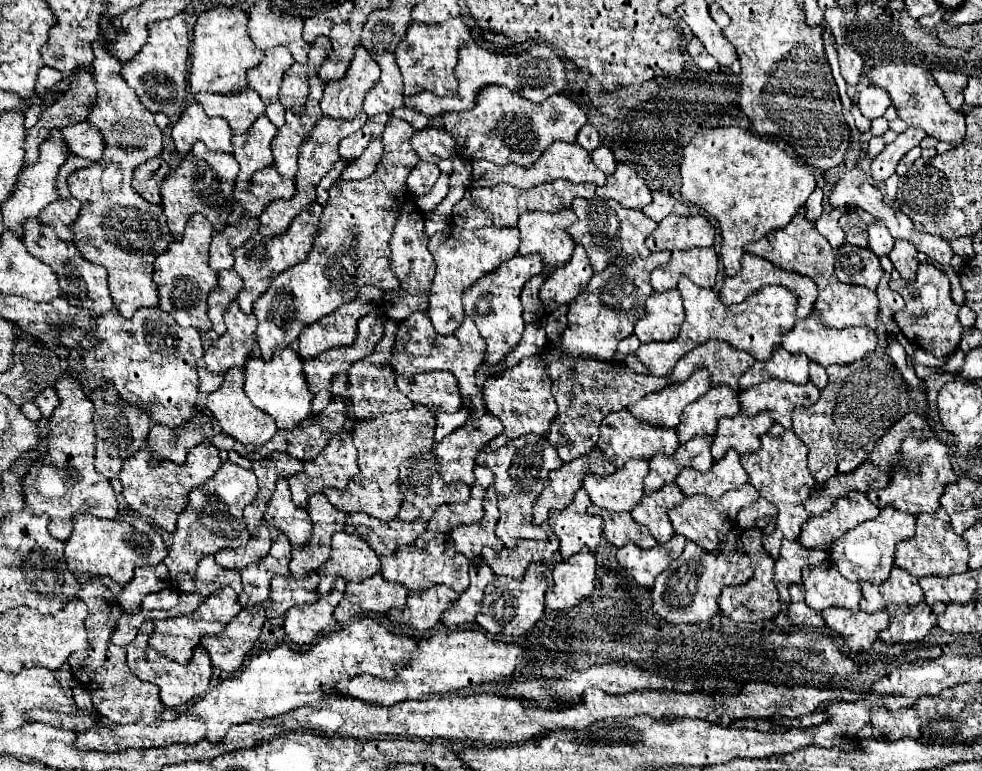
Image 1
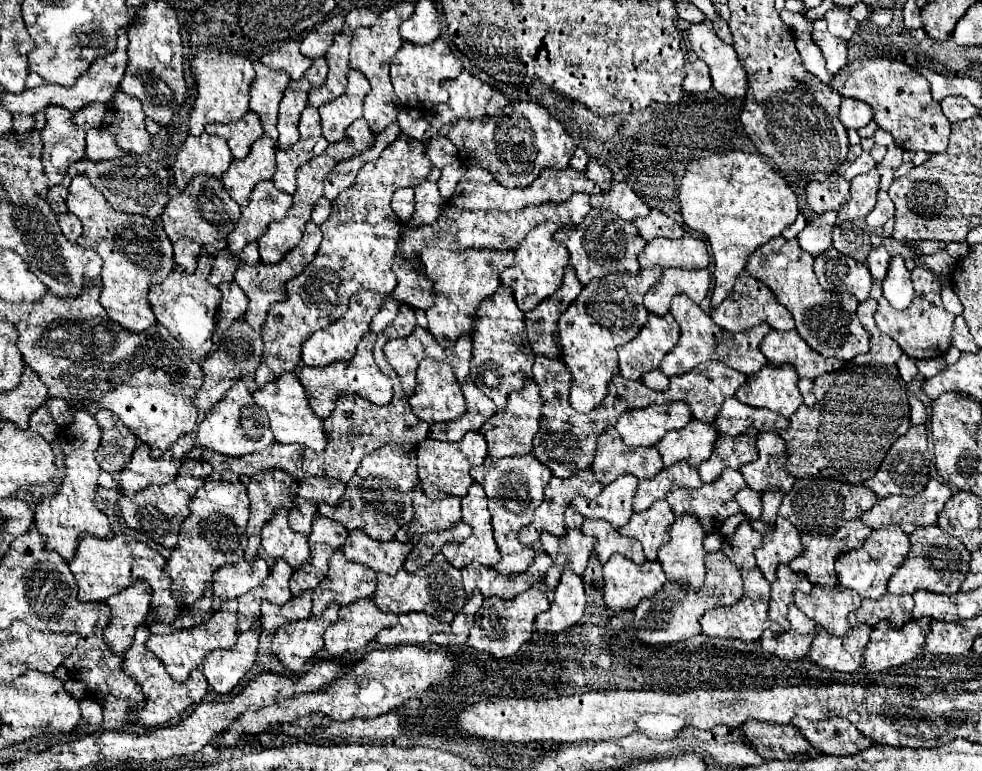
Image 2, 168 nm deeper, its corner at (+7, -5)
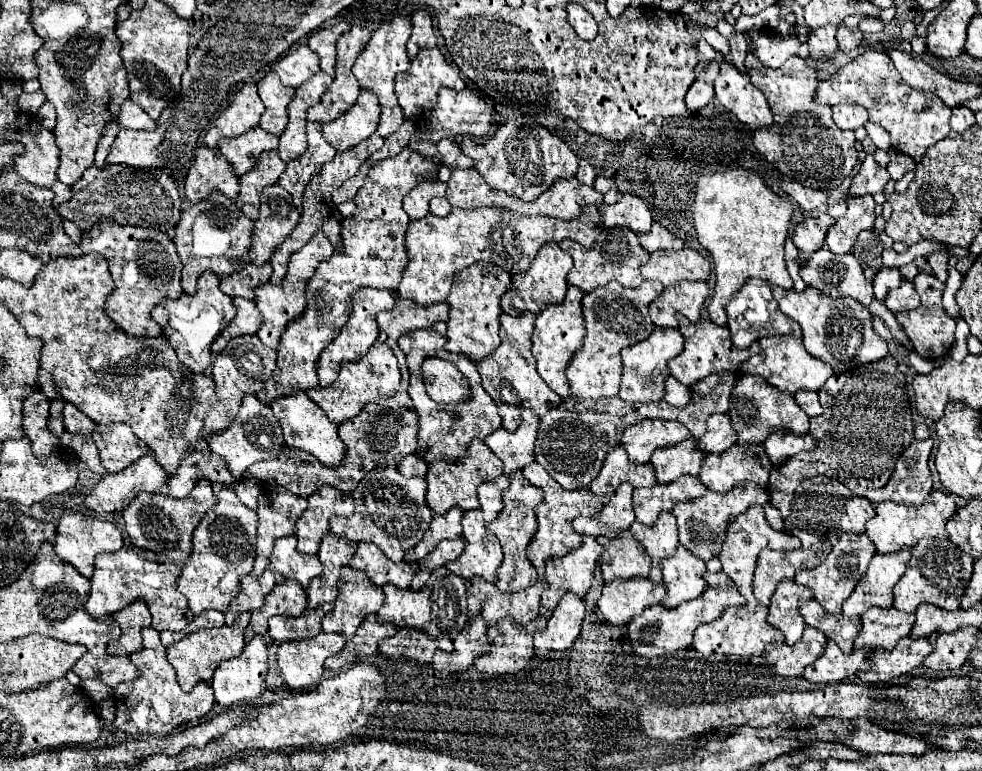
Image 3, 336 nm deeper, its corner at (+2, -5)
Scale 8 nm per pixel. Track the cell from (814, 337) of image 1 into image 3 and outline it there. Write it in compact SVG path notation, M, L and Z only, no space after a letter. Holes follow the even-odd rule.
M779 335L779 337L763 337L759 339L761 343L761 353L753 355L745 365L741 365L741 373L753 373L759 377L765 377L771 385L783 389L785 393L795 393L799 389L809 389L809 391L819 391L823 383L833 375L833 369L819 361L817 357L809 355L801 343L801 339L789 337L789 335Z

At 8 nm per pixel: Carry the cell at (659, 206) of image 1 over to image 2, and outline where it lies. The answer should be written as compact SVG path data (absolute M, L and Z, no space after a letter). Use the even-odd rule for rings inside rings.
M652 209L648 217L638 217L634 221L634 225L636 225L640 237L646 241L652 241L656 237L666 237L666 239L684 237L684 227L658 209Z

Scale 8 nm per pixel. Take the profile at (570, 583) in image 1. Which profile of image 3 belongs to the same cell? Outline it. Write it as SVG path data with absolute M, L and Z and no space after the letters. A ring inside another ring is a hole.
M565 591L557 609L549 617L545 631L537 631L535 637L535 655L545 655L547 651L563 651L573 645L581 631L585 615L585 601L571 591Z

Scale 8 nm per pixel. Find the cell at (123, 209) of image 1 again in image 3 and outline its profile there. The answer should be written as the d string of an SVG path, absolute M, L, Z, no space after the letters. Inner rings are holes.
M105 217L91 225L83 233L83 241L79 245L83 253L99 253L107 257L113 279L117 287L107 297L105 313L127 333L133 337L159 337L161 327L153 321L151 309L157 301L165 297L179 297L181 289L181 261L175 251L175 243L167 233L159 229L145 229L133 225L117 225L113 219Z

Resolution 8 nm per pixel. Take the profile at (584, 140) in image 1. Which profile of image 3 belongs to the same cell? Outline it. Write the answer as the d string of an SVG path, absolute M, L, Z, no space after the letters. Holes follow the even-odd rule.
M585 159L579 163L579 171L577 171L577 179L581 179L583 183L587 183L587 185L593 185L593 179L595 179L595 169L593 169L593 165L591 163L587 163Z

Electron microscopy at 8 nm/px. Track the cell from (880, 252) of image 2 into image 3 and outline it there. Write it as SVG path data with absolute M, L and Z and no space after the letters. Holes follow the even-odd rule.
M883 267L877 271L877 275L873 277L873 289L875 289L875 297L879 301L883 301L883 297L895 289L897 285L901 285L901 273L897 267Z

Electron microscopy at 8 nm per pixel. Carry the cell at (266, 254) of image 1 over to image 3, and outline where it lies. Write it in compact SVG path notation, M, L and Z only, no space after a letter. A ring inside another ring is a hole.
M319 229L313 239L301 249L301 251L295 251L289 259L289 269L287 269L287 275L283 277L283 281L279 285L273 285L273 283L263 283L259 285L257 289L253 289L255 297L257 297L257 309L261 311L263 315L263 323L261 323L261 329L259 329L259 339L263 341L263 345L267 347L273 347L277 349L279 345L279 339L281 339L281 333L285 331L285 325L293 319L297 319L303 311L305 311L305 285L309 281L309 277L313 275L313 269L329 259L333 255L333 245L331 241L327 239L327 235Z

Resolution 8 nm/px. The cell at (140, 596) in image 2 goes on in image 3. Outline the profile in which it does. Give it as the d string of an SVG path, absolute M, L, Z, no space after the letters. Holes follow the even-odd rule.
M133 601L125 609L113 613L115 621L121 627L121 637L107 645L107 651L113 655L131 655L141 649L141 629L151 625L149 605L145 601Z

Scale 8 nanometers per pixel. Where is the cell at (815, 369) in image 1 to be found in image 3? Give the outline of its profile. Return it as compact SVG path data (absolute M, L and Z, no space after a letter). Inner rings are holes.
M797 391L795 393L795 401L801 403L801 407L805 407L805 413L809 417L815 417L815 415L821 415L823 413L823 407L819 405L819 397L815 391Z

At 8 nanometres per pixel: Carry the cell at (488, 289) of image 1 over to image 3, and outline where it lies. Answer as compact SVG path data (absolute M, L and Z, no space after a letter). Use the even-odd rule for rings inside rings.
M501 311L501 345L491 355L477 361L481 385L491 395L491 399L497 403L499 415L503 419L503 427L509 431L517 429L523 409L531 407L539 417L543 417L549 409L561 403L561 397L539 377L535 369L535 359L531 357L533 323L535 323L533 313L509 315Z

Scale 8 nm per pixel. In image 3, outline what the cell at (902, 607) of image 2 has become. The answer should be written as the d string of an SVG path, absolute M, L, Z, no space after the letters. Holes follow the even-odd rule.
M871 607L861 615L861 631L855 639L855 647L893 649L901 637L911 633L913 621L913 613L903 613L895 607Z

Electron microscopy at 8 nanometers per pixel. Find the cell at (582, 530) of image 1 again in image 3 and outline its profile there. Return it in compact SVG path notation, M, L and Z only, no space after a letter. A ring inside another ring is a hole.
M583 535L581 547L563 557L551 557L547 561L545 581L549 583L548 589L562 589L562 593L569 589L579 597L585 597L591 587L591 577L599 557L601 545L595 541L595 537Z

